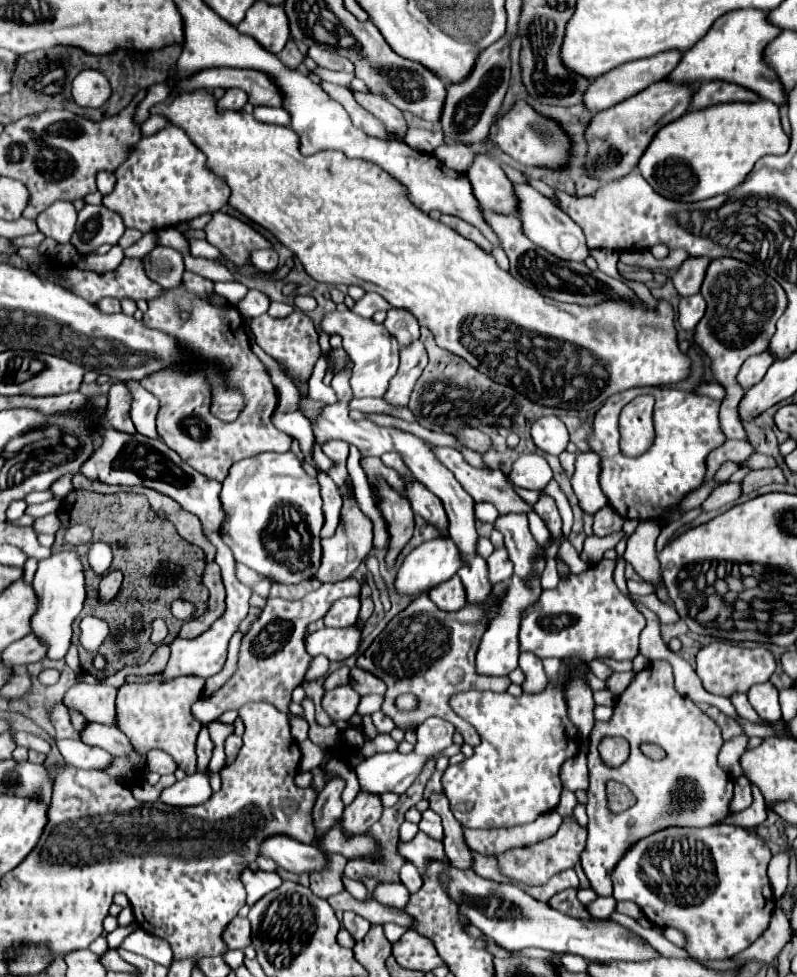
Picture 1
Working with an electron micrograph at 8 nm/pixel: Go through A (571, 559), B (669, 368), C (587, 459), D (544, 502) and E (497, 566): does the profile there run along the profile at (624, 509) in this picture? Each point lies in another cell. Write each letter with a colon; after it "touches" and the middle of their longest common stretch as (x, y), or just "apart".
A: apart
B: touches (631, 388)
C: touches (599, 474)
D: apart
E: apart

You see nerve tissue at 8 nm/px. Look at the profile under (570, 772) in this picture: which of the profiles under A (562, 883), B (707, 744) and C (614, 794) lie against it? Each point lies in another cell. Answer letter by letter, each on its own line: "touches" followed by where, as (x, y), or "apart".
A: apart
B: touches (587, 770)
C: apart

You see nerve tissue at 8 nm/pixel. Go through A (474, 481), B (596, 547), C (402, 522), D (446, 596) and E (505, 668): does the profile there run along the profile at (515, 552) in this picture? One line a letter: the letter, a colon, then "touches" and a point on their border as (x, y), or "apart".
A: touches (513, 512)
B: apart
C: apart
D: apart
E: touches (528, 575)

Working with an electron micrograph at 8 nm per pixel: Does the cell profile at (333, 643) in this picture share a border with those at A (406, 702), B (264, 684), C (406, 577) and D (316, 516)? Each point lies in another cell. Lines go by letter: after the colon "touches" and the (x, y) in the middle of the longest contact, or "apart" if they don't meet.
A: apart
B: touches (307, 650)
C: apart
D: apart

